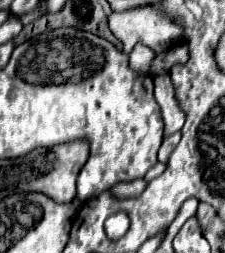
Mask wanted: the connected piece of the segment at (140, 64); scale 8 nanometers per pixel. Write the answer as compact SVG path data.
M138 43L132 53L130 53L130 61L132 61L132 69L140 71L140 73L150 73L150 63L154 59L154 51L146 49L146 45Z

